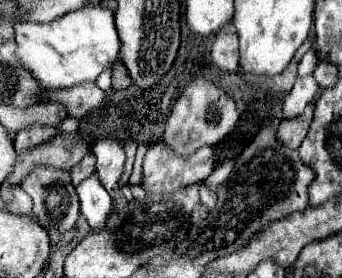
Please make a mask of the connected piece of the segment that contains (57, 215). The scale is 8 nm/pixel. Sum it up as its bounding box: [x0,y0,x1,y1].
[21,166,79,234]

